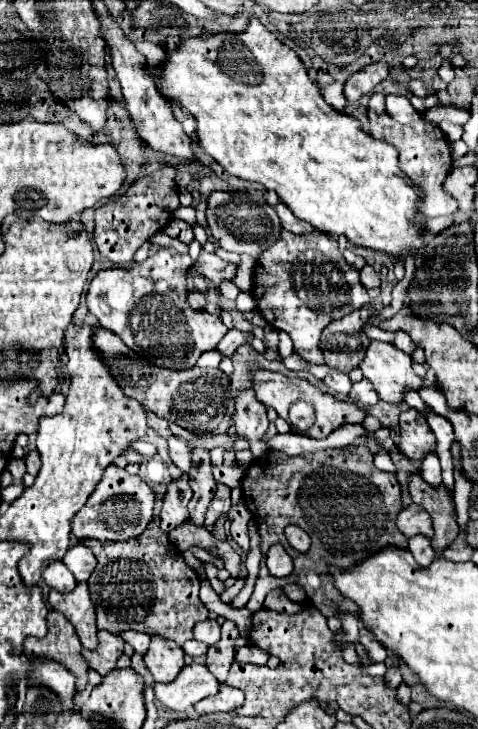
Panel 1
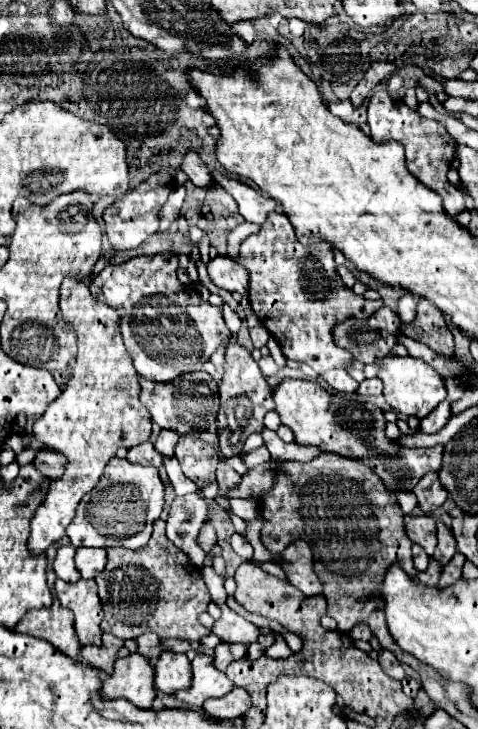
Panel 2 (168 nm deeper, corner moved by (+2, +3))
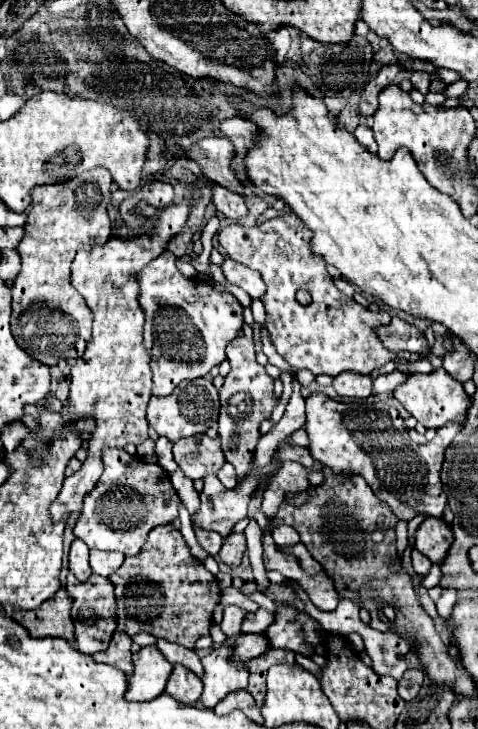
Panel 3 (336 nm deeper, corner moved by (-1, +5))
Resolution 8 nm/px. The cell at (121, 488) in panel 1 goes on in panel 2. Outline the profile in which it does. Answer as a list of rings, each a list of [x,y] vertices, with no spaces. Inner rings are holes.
[[[110,459],[102,479],[82,499],[76,517],[66,535],[74,547],[128,547],[138,549],[148,543],[152,523],[160,517],[164,505],[164,485],[156,467],[132,465],[126,459]]]

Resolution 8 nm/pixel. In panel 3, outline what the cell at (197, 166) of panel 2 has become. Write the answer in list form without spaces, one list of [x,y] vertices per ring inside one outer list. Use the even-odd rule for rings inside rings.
[[[213,183],[213,203],[219,213],[223,213],[231,221],[239,221],[247,215],[247,205],[245,199],[237,193],[227,191],[225,187]]]

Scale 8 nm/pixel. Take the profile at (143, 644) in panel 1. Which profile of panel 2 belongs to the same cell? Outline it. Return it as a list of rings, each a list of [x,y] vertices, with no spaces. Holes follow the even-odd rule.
[[[144,633],[136,639],[136,643],[138,643],[138,653],[144,657],[158,657],[162,653],[160,639],[156,633]]]

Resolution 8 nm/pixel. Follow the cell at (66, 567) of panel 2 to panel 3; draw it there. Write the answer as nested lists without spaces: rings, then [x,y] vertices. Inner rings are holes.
[[[79,539],[73,541],[71,551],[69,551],[69,571],[75,573],[79,581],[89,579],[93,573],[89,567],[89,547]]]

